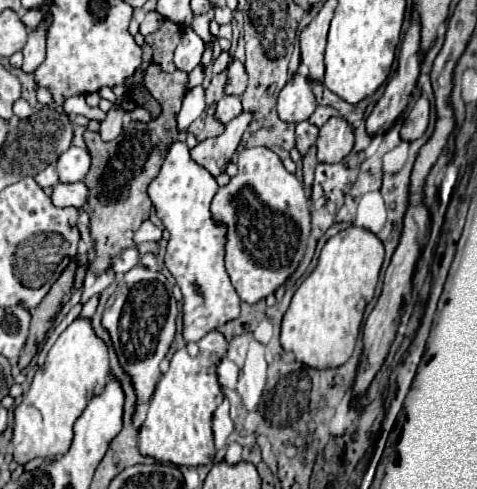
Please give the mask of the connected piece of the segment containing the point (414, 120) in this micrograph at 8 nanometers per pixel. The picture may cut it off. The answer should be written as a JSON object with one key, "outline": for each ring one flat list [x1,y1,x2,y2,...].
{"outline":[[421,96,415,106,411,108,411,112,405,116,403,126,401,126,401,138,407,142,413,142,417,138,421,138,429,126,429,112,431,112,431,104,427,96]]}

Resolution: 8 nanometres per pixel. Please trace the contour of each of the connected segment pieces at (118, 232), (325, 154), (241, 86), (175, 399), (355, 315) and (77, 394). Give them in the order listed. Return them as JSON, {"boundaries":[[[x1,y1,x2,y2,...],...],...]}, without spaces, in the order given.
{"boundaries":[[[165,20,157,32,145,36,145,42,153,48,151,62,161,66,161,70,145,70,143,84,151,92,151,96,161,102,161,114,147,124,133,120,129,128,123,130,111,142,103,142,99,132,85,130,83,134,87,150,93,158,91,170,85,176,85,184,89,188,87,212,91,216,91,236,95,240,93,268,97,274,109,268,109,258,119,256,125,248,133,246,133,234,141,226,141,222,149,218,149,210,151,210,147,184,159,174,159,168,163,164,163,158,167,156,169,146,177,140,175,118,181,110,181,100,187,84,187,74,175,72,175,64,173,64,173,50,179,44,181,34,183,34,181,26,175,26]],[[341,116,329,118,319,128,317,138,317,160,319,162,341,162,353,148,353,128]],[[233,60,227,68,227,86,225,86,225,92,227,94,235,94,235,96,241,96,247,88,247,72,245,72,245,66,243,62,239,60]],[[213,330,197,342,197,354,191,356,187,348,173,354,169,370,163,374,149,402,147,418,139,428,139,452,159,462,171,462,177,466,201,466,211,464,215,458,211,418,219,402,223,402,223,390,217,382,217,364,227,354,227,340,221,332]],[[349,226,331,236,321,250,317,268,293,294,281,326,281,346,293,352,299,362,317,370,345,364,359,336,363,308,375,294,383,258,383,242,367,228]],[[75,318,55,340,51,350,47,352,47,358,43,366,37,370,31,388,23,394,21,404,15,408,15,428,13,428,13,456,15,462,27,464,29,460,41,456,41,458,53,458,59,454,65,454,73,442,73,424,83,414,87,402,99,394,109,378,109,350,107,344,95,334,89,318]]]}

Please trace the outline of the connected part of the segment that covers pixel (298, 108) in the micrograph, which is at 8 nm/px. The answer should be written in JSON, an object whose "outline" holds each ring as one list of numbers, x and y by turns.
{"outline":[[295,74,279,94,279,100,277,100,279,118,289,124,299,124,307,120,315,108,317,108,317,102,311,92,309,80,301,74]]}

